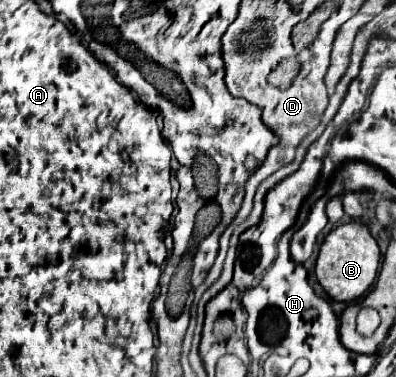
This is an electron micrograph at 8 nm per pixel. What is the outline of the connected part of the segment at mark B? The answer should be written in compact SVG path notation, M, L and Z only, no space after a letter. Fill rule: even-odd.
M350 221L332 229L322 241L318 261L316 261L316 277L332 299L354 301L362 297L374 283L378 263L380 263L380 247L376 239L370 235L366 225Z

